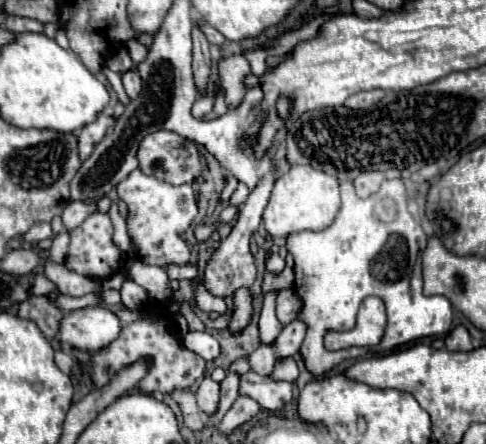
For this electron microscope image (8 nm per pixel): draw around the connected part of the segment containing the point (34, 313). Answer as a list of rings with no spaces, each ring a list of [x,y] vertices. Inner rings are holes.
[[[29,288],[27,300],[19,304],[19,316],[35,320],[47,338],[55,338],[59,336],[59,324],[63,318],[63,310],[57,308],[57,304],[53,304],[57,298],[59,290],[53,290],[45,296],[35,296]]]

